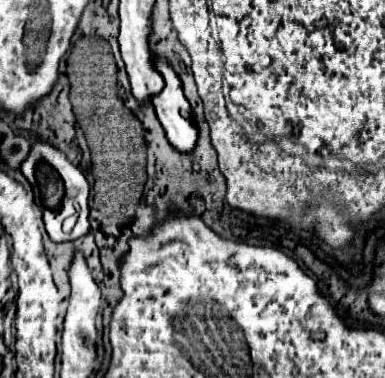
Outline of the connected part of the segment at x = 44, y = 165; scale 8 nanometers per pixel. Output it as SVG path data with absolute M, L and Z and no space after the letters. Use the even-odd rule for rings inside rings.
M35 143L31 147L31 153L29 157L23 161L21 165L21 171L23 175L27 177L27 181L31 183L33 187L33 195L35 195L35 203L41 207L43 211L43 221L45 221L45 229L47 229L47 235L53 243L63 243L63 241L75 241L75 239L81 239L89 233L89 183L85 179L85 175L81 173L79 167L71 165L67 161L67 157L53 149L49 143ZM79 213L79 221L73 229L71 235L65 235L61 231L61 225L63 221L69 217L69 215L75 215Z

